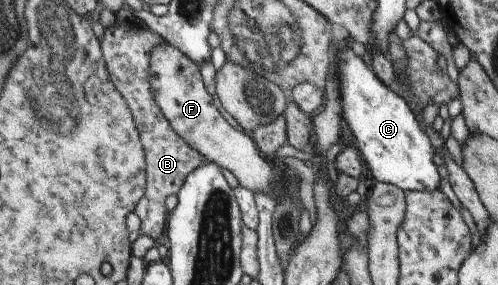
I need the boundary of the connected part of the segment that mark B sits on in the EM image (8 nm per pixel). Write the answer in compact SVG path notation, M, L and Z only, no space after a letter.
M115 24L104 30L101 49L114 87L124 97L136 126L136 131L144 150L146 161L146 189L144 197L136 204L134 213L141 219L139 235L148 235L156 240L166 227L166 199L169 195L177 195L184 180L196 167L208 163L198 151L194 151L176 135L176 131L166 121L160 107L152 97L150 85L150 51L158 45L164 45L165 39L156 35L145 25L136 29L126 29L124 25Z

